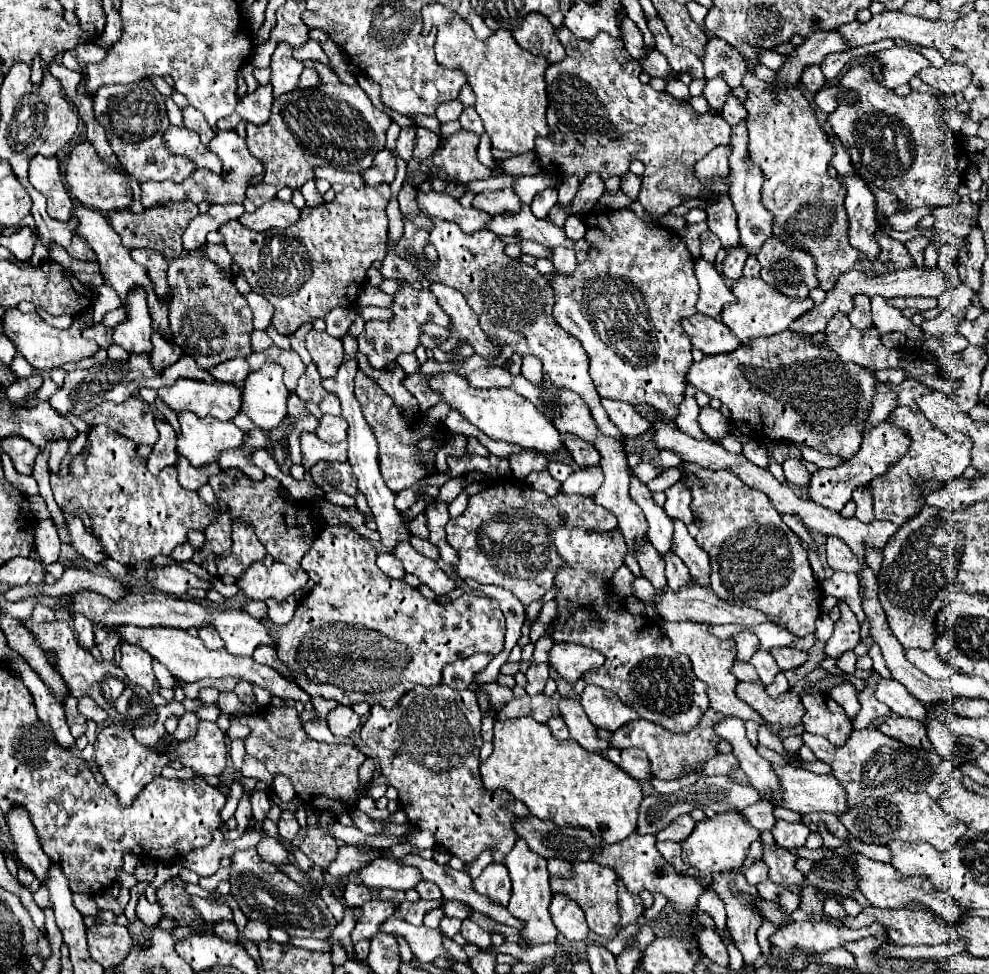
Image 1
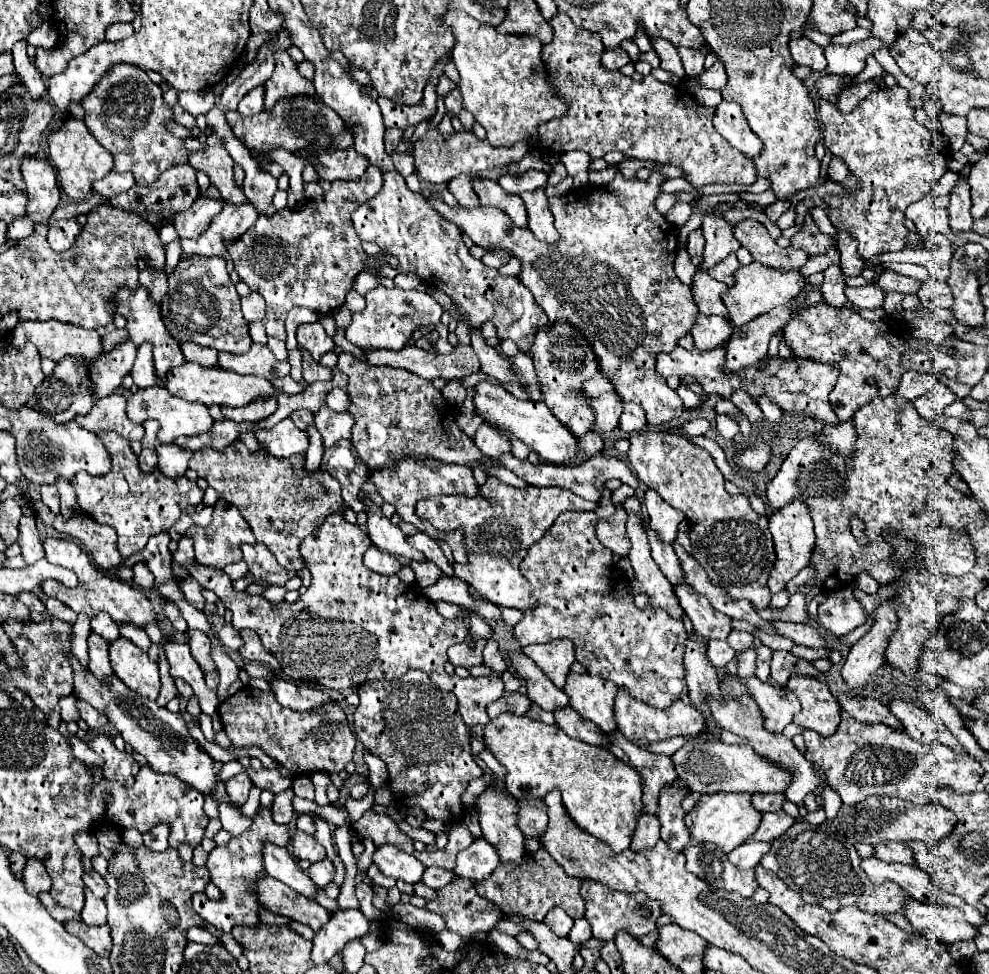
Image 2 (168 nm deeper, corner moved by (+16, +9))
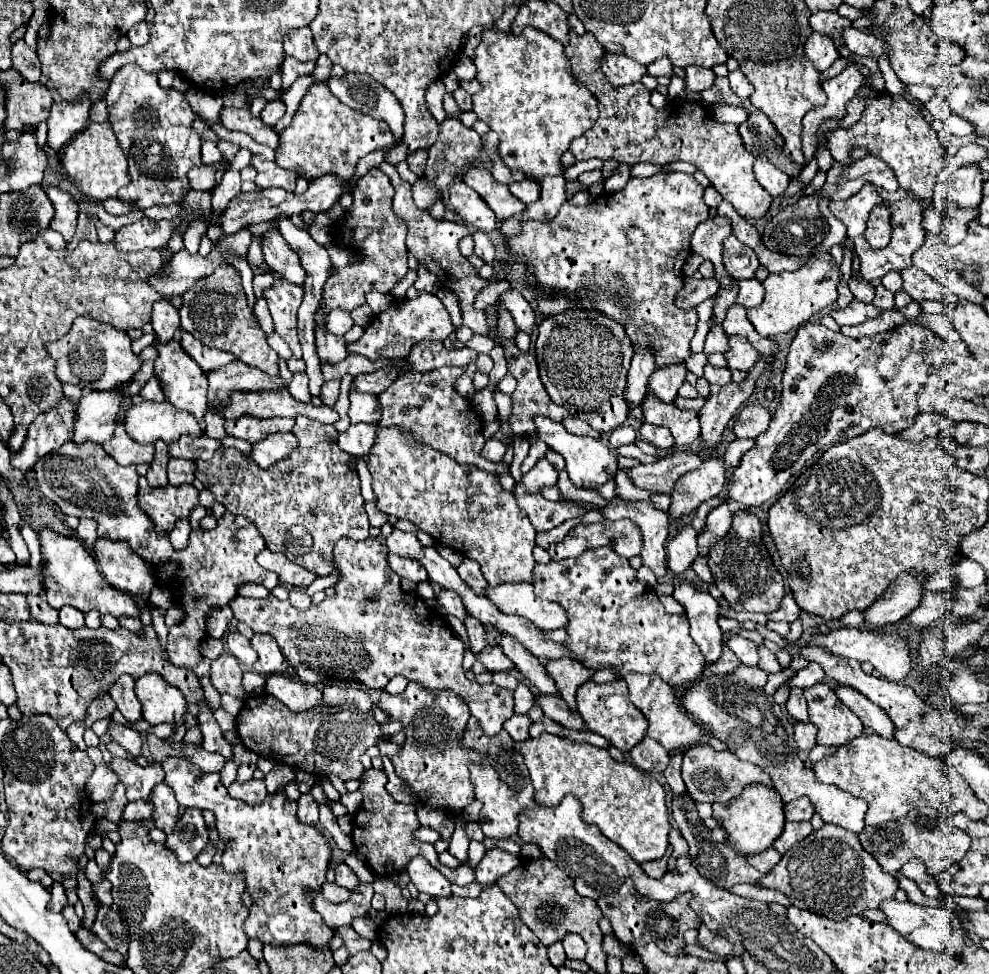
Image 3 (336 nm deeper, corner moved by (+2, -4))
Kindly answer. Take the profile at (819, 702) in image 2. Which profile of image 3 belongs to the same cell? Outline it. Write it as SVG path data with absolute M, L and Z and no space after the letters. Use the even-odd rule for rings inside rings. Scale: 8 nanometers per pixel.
M820 682L804 690L808 700L810 722L818 728L818 744L822 746L842 746L854 736L860 736L864 726L860 718L844 706L836 692Z

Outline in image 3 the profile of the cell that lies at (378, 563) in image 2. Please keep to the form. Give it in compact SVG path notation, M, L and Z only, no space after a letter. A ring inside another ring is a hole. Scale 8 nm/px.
M390 554L390 556L388 556L388 562L390 562L390 568L394 568L394 572L396 572L400 578L408 578L408 580L414 580L414 582L424 582L424 580L428 580L428 572L426 572L424 566L422 566L418 560L414 560L414 558Z

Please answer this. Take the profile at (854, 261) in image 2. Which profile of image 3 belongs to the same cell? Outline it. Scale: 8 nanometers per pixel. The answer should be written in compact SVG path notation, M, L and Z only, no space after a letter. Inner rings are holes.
M850 278L850 284L848 286L850 286L850 292L854 294L856 300L860 300L864 304L870 304L872 302L872 298L874 298L874 286L872 284L864 282L862 278L858 278L858 280L852 280Z

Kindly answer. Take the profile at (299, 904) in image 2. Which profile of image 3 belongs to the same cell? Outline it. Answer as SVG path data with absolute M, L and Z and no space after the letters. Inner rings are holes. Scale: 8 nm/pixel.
M338 928L336 934L340 934L340 936L344 938L344 946L348 948L348 952L350 952L352 956L354 956L356 952L370 950L370 946L372 946L370 940L362 938L362 936L360 936L356 930L352 930L352 928Z

